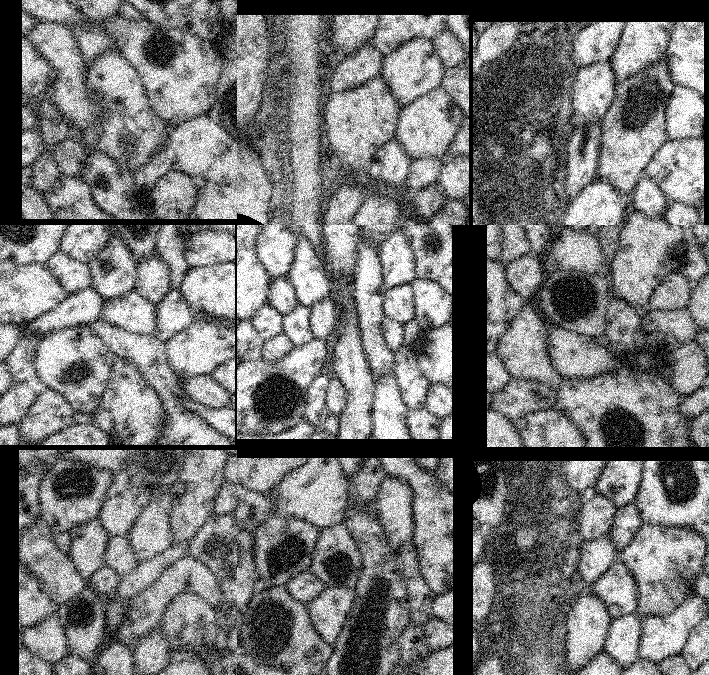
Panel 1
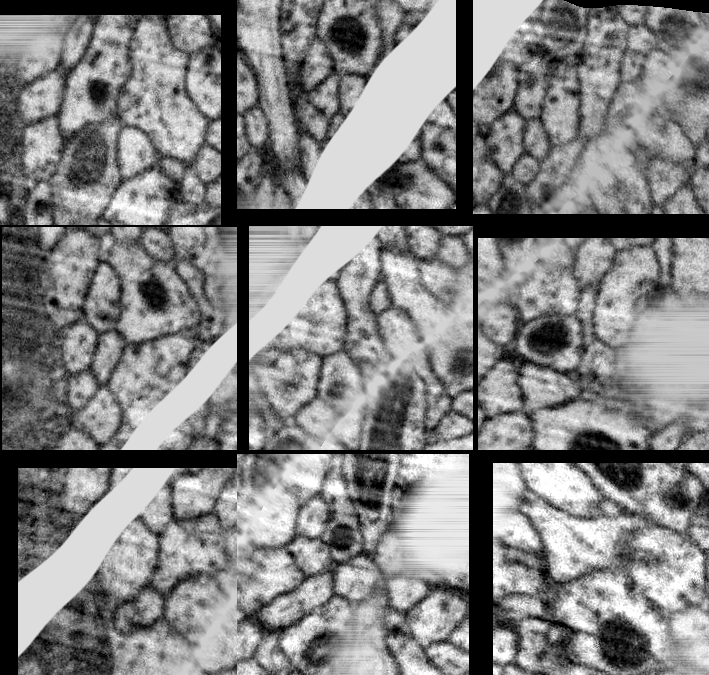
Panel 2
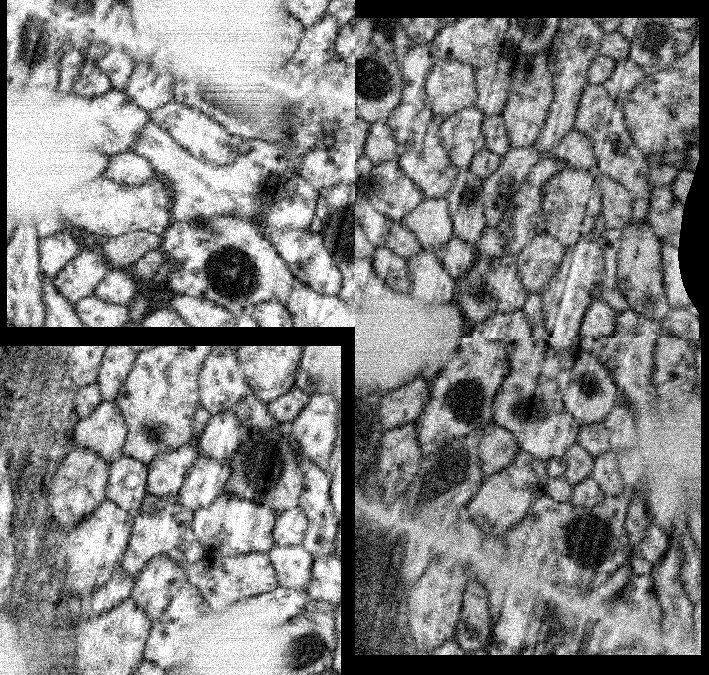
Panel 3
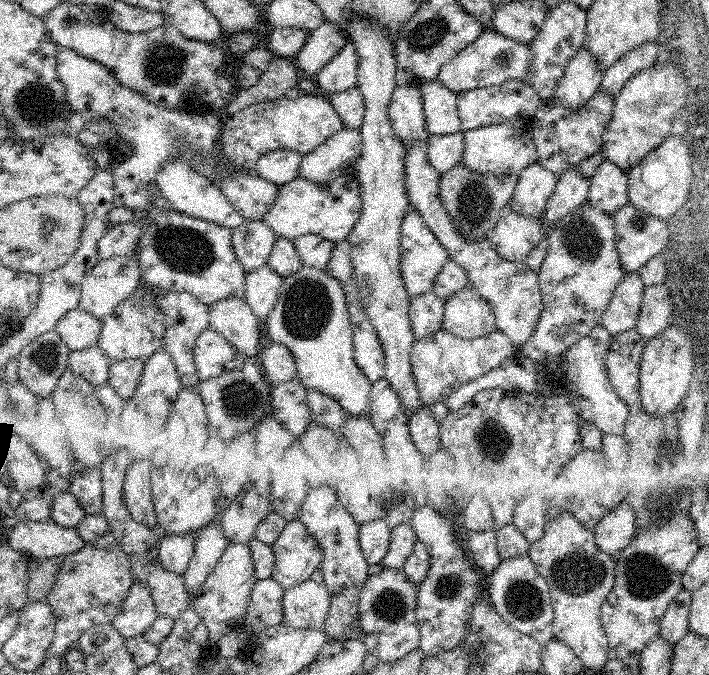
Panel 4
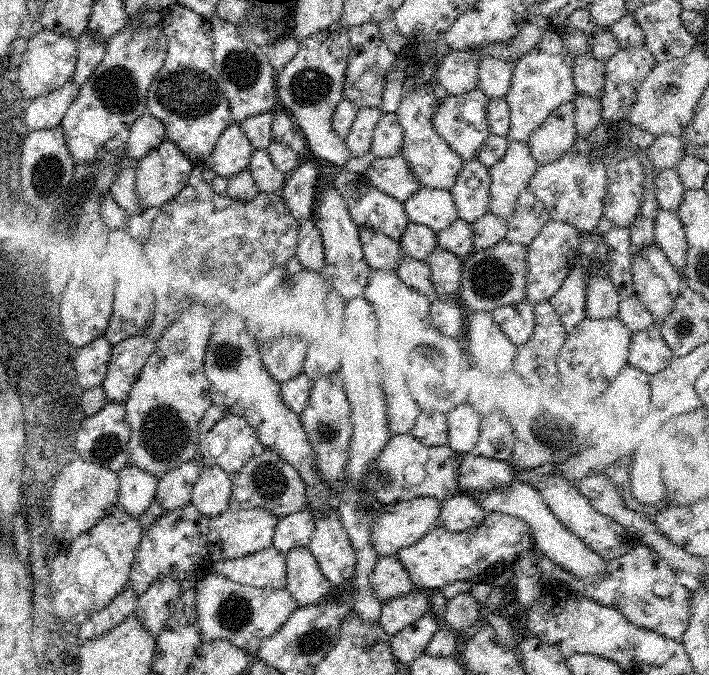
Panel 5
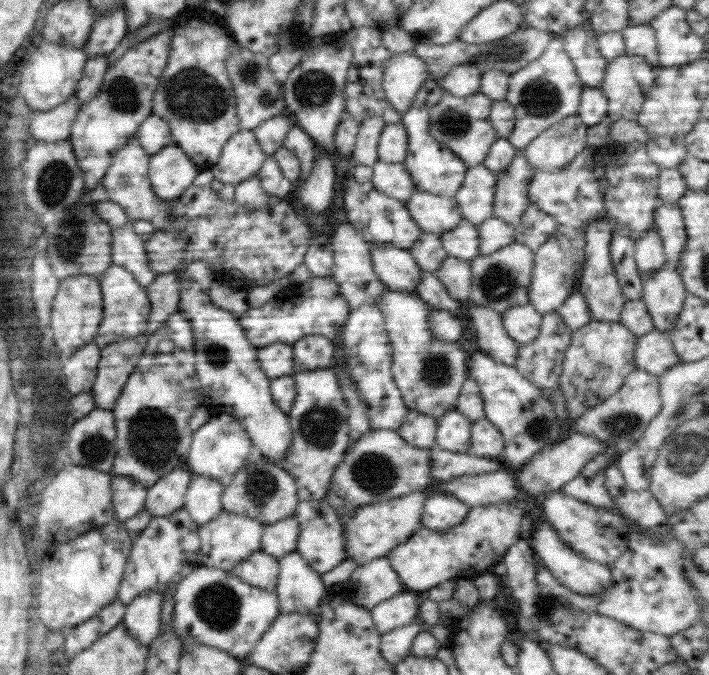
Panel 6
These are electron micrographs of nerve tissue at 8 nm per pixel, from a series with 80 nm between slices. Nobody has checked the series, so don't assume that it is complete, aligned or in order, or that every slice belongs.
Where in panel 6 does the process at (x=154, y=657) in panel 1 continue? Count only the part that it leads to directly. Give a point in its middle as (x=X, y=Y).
(x=558, y=264)

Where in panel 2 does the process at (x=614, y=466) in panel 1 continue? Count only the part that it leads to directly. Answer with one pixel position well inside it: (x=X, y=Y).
(x=101, y=310)

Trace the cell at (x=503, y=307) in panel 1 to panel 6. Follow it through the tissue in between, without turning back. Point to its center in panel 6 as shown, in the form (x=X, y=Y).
(x=428, y=375)

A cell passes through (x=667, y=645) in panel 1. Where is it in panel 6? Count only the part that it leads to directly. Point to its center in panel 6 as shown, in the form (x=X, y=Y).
(x=166, y=496)

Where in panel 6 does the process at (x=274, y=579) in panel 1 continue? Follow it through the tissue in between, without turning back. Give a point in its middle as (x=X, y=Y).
(x=276, y=360)

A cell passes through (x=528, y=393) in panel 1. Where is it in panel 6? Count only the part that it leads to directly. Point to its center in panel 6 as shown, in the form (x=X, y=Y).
(x=486, y=441)

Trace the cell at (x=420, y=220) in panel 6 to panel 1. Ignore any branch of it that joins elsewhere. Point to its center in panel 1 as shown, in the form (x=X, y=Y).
(x=47, y=642)

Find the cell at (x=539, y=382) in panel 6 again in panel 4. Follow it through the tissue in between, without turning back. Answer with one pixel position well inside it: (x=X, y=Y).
(x=186, y=317)

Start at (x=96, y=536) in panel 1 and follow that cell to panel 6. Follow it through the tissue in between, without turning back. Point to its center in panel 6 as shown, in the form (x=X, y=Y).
(x=462, y=125)

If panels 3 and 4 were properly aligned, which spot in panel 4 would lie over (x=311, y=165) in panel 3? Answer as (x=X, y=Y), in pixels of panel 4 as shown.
(x=87, y=174)

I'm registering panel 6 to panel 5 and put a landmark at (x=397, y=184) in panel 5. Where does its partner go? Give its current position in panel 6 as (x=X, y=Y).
(x=406, y=187)

